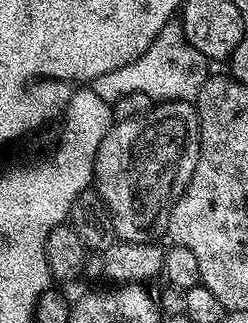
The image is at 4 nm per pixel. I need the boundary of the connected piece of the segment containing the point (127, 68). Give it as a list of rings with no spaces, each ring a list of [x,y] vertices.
[[[180,20],[168,21],[155,35],[151,47],[139,55],[131,63],[119,67],[115,71],[107,71],[91,82],[91,87],[99,99],[110,103],[118,101],[123,95],[131,95],[131,91],[139,91],[139,95],[147,95],[153,102],[192,101],[196,102],[203,83],[211,76],[210,62],[187,39]]]

